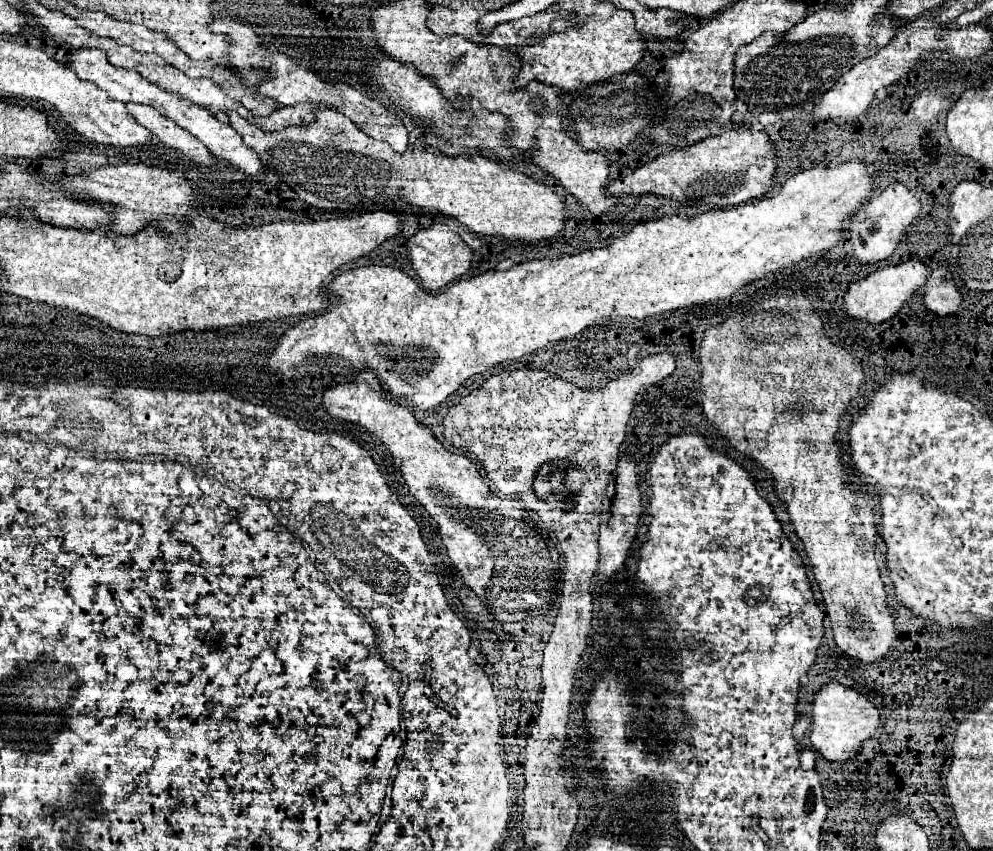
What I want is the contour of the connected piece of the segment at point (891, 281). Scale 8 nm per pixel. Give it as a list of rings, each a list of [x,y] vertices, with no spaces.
[[[911,259],[895,267],[877,269],[869,277],[849,287],[849,291],[845,293],[845,313],[853,319],[863,319],[869,323],[883,323],[901,311],[901,307],[925,285],[927,277],[929,277],[929,269],[919,259]]]

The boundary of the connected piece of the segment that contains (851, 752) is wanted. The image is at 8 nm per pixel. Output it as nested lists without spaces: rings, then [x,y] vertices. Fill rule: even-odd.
[[[831,683],[831,685],[825,685],[815,695],[811,743],[825,759],[829,761],[853,759],[861,751],[863,741],[871,739],[877,729],[879,729],[879,711],[861,693],[839,683]]]

